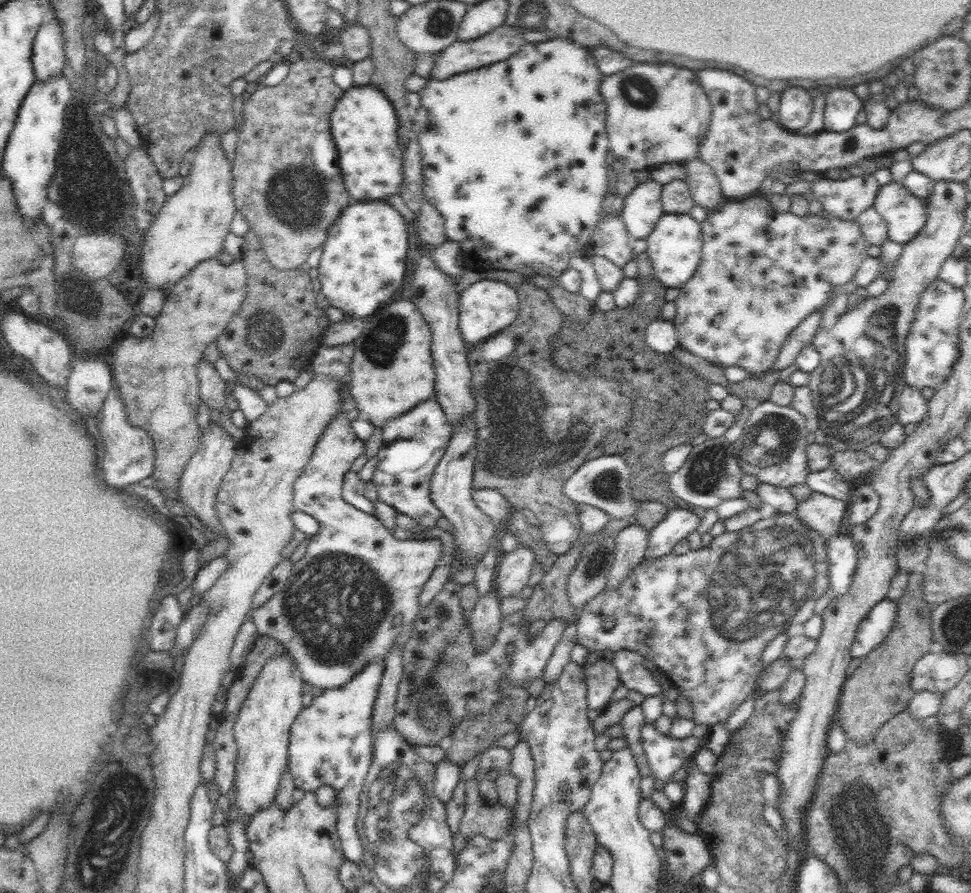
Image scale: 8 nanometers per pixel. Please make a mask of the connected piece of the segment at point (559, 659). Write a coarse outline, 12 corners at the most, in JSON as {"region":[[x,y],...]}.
{"region":[[570,621],[544,667],[546,684],[554,682],[571,661],[578,643]]}

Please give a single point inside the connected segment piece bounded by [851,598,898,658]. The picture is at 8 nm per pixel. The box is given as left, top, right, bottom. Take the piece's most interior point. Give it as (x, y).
(874, 629)

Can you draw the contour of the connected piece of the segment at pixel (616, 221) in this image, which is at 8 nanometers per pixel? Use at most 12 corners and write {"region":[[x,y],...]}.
{"region":[[621,215],[601,218],[588,255],[624,269],[632,240]]}

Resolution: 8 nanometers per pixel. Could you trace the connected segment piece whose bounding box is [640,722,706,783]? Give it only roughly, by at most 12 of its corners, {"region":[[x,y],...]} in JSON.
{"region":[[652,723],[640,738],[654,779],[664,783],[706,740],[662,735]]}

